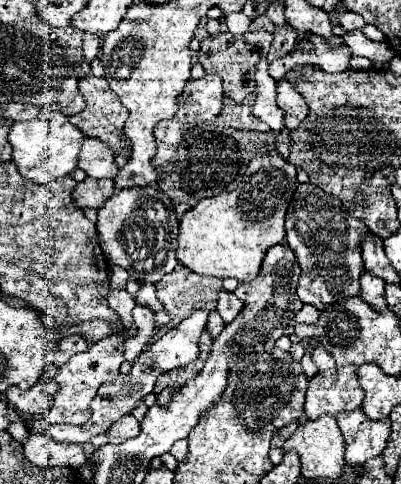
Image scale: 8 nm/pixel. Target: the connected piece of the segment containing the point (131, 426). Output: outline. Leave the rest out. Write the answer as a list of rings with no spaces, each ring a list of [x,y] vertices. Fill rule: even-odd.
[[[129,414],[129,416],[123,416],[123,420],[115,422],[111,428],[109,428],[109,444],[121,444],[129,438],[135,438],[139,434],[139,422]]]

